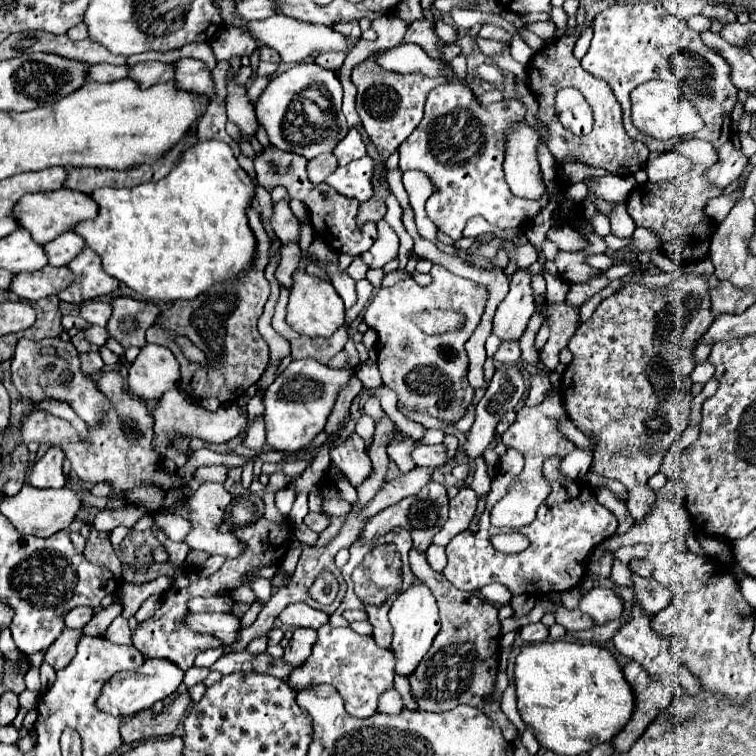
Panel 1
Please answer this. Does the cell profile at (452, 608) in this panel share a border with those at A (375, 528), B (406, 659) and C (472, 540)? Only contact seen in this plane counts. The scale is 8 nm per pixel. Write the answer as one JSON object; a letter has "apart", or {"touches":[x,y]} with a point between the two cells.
{"A":{"touches":[418,551]},"B":{"touches":[439,620]},"C":{"touches":[456,586]}}

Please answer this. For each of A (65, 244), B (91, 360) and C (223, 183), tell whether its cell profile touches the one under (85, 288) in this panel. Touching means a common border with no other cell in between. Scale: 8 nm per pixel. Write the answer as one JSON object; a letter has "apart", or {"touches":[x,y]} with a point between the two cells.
{"A":{"touches":[76,256]},"B":"apart","C":{"touches":[102,264]}}

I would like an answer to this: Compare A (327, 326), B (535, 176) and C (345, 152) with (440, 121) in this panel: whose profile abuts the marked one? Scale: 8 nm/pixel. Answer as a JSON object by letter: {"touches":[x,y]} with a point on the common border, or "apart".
{"A":"apart","B":{"touches":[503,170]},"C":"apart"}

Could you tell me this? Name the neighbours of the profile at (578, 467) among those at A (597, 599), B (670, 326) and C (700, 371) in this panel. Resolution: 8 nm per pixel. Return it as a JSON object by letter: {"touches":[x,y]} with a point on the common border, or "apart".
{"A":"apart","B":{"touches":[592,452]},"C":"apart"}

